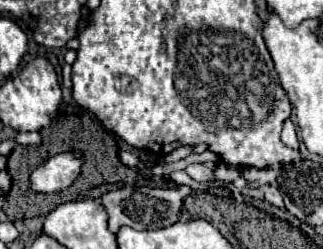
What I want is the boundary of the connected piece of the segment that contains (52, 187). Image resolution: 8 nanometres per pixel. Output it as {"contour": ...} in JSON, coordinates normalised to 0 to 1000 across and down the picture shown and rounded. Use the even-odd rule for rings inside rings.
{"contour":[[[189,618],[127,659],[96,699],[96,755],[108,771],[201,763],[226,739],[251,683],[251,618]]]}

